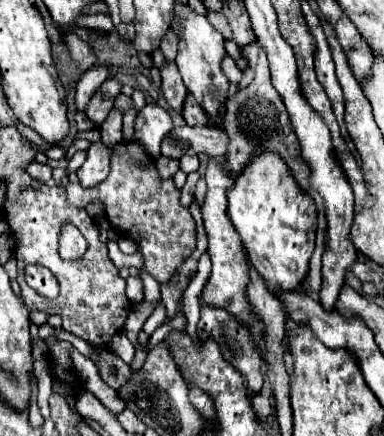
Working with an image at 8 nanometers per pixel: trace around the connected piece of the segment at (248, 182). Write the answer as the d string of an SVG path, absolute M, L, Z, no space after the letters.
M267 154L267 158L255 158L255 162L237 176L235 186L227 192L227 202L227 216L243 238L247 258L267 282L267 288L273 294L297 290L307 278L309 258L315 248L317 208L311 196L295 186L295 178L291 178L279 158Z

